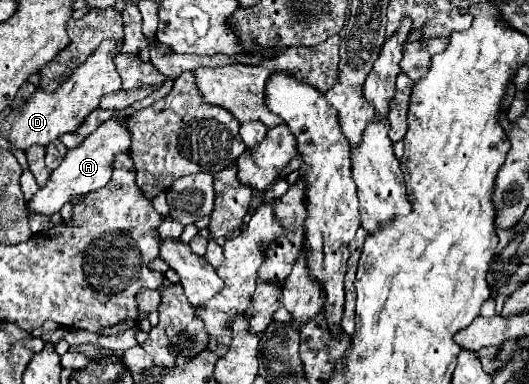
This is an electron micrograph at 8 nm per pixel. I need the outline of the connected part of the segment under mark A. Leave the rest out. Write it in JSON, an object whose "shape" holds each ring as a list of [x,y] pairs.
{"shape":[[[111,117],[109,121],[105,121],[97,131],[87,135],[79,147],[67,151],[63,163],[51,173],[45,187],[41,187],[35,193],[35,197],[31,197],[31,201],[27,201],[27,213],[39,213],[39,215],[49,217],[53,213],[59,213],[61,207],[65,203],[73,201],[75,197],[81,197],[81,195],[87,195],[91,191],[105,187],[113,173],[111,171],[113,157],[117,153],[129,151],[129,141],[131,141],[131,133],[127,129],[127,119]]]}

